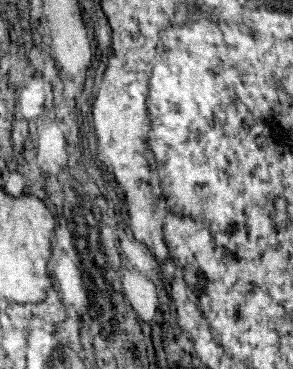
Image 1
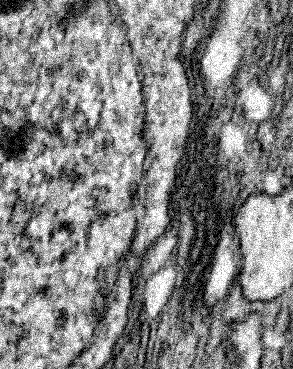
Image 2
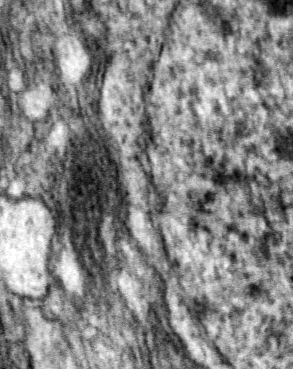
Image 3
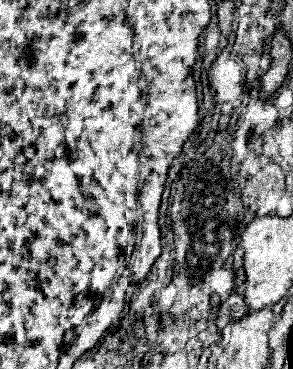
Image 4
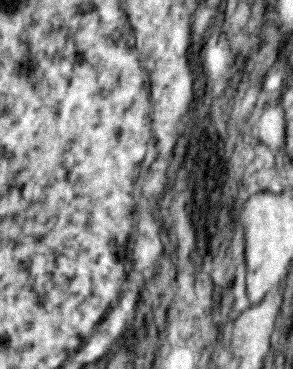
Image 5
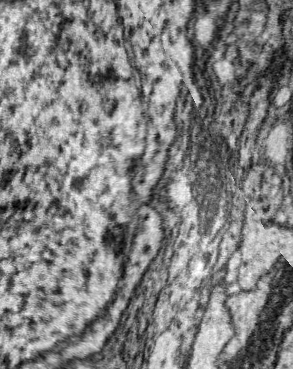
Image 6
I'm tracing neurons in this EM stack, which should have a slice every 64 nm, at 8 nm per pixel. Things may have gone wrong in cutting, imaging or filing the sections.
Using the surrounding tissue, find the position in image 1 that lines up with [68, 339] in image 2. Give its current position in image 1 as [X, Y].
[232, 332]

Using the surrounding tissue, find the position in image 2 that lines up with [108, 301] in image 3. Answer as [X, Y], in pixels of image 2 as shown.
[183, 297]

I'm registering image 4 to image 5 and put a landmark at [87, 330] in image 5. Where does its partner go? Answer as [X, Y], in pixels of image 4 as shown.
[79, 323]

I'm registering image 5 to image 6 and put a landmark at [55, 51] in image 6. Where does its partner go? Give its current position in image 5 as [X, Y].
[59, 63]

